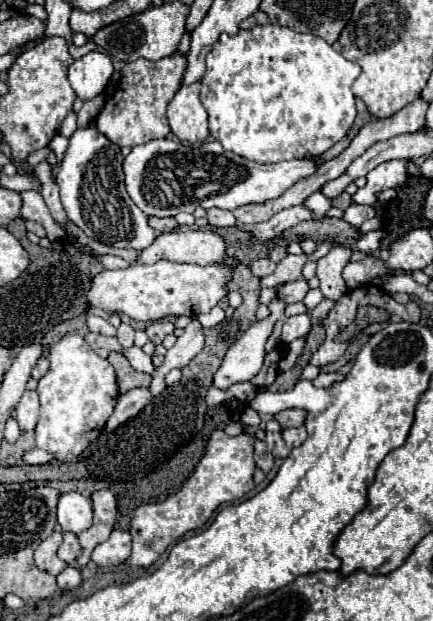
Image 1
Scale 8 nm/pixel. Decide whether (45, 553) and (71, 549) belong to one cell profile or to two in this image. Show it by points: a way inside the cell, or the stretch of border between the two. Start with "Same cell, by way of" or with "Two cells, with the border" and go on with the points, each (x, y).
Two cells, with the border (63, 533), (63, 541), (60, 545), (60, 548), (57, 550), (57, 554), (58, 557), (62, 559), (62, 561), (65, 561), (68, 565)

